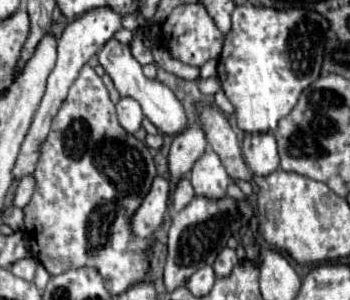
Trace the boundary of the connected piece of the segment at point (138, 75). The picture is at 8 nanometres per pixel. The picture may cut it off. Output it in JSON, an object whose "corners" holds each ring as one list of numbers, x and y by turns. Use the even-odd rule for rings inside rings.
{"corners":[[117,39,107,41,107,43,103,45,103,49,99,51,99,63,101,63,101,67,105,69,105,73,113,79,115,89,119,91,119,95,121,95,121,97,133,97,133,99,141,105,145,117,147,117,161,133,177,135,177,133,181,133,181,129,187,127,185,109,181,107,181,103,179,103,177,97,173,95,173,91,171,91,169,87,165,87,163,83,159,83,157,79,147,79,147,77,143,75,141,65,135,61,135,57,131,55,131,51,129,51,127,45,119,43]]}

